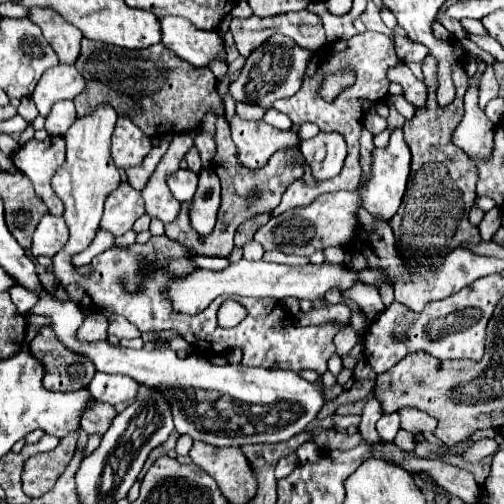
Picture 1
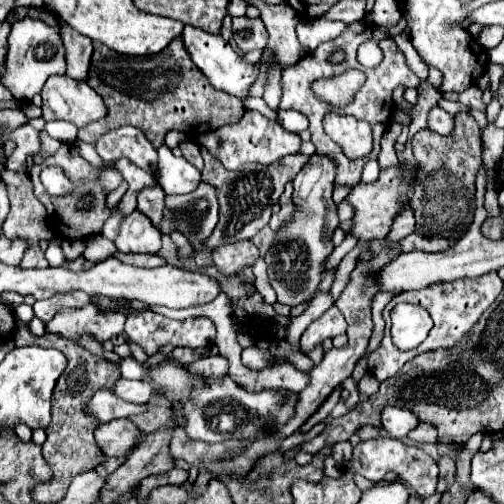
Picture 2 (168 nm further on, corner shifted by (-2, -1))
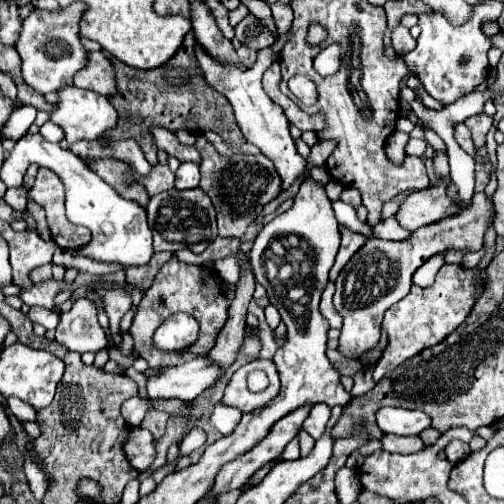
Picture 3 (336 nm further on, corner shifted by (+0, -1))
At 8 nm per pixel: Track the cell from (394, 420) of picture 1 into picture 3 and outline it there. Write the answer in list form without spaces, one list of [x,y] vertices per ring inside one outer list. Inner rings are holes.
[[[380,408],[376,418],[378,418],[378,426],[386,434],[396,434],[396,436],[416,436],[432,424],[430,416],[426,416],[426,412],[422,410]]]

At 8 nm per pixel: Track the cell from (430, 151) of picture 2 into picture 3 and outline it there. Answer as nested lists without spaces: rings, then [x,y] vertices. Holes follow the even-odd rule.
[[[484,112],[472,116],[472,118],[468,118],[468,120],[464,122],[464,124],[470,128],[476,146],[484,146],[484,144],[486,144],[486,134],[488,134],[488,130],[492,128],[492,122],[494,122],[492,116],[486,116]]]

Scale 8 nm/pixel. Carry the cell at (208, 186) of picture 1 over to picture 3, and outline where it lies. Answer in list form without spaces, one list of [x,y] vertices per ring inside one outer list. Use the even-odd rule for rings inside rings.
[[[172,188],[168,192],[162,192],[150,198],[146,212],[148,212],[148,226],[154,234],[154,252],[176,252],[188,248],[200,254],[218,238],[216,210],[210,198],[200,188],[182,192]]]

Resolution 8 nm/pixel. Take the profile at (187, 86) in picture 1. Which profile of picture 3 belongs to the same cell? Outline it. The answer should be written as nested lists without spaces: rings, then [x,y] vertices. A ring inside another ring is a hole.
[[[190,30],[184,38],[182,48],[176,52],[176,56],[170,58],[170,62],[166,62],[164,66],[154,70],[130,68],[118,62],[116,58],[112,58],[108,52],[104,52],[116,68],[116,86],[120,92],[118,96],[110,98],[112,106],[118,110],[120,120],[118,120],[118,126],[108,132],[108,136],[114,140],[118,138],[138,140],[146,160],[152,166],[158,164],[156,160],[158,148],[150,136],[150,126],[154,124],[160,124],[168,128],[170,132],[178,132],[180,128],[190,130],[194,134],[212,130],[212,132],[218,132],[230,146],[242,146],[246,142],[246,138],[242,136],[234,120],[234,110],[230,108],[230,102],[220,92],[214,92],[214,88],[206,84],[202,70],[198,68],[198,60],[194,60],[194,44],[196,44],[196,38],[194,38],[194,32]]]

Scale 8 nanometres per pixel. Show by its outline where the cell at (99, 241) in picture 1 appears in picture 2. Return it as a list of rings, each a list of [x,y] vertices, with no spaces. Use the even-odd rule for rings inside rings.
[[[52,242],[48,246],[48,250],[46,250],[46,260],[48,260],[49,266],[62,266],[66,262],[62,248],[58,244],[52,244]]]

